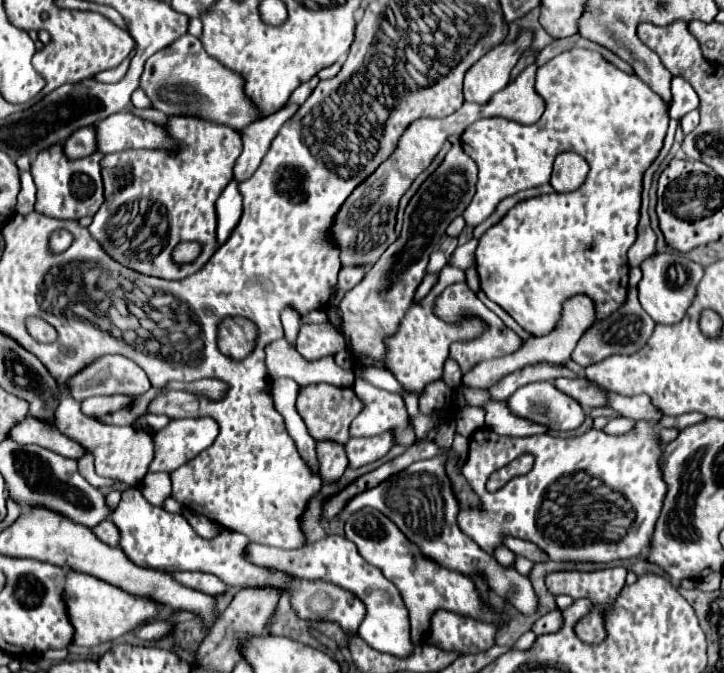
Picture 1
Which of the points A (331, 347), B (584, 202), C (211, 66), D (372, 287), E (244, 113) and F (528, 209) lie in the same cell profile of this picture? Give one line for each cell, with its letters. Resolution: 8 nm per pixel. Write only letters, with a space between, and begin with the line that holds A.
A
B F
C E
D

